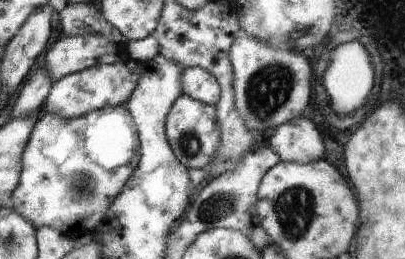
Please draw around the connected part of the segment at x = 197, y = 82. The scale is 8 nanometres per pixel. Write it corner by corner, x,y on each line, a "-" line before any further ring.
201,67
184,68
182,74
182,94
189,94
199,102
216,107
221,96
222,87
211,71

